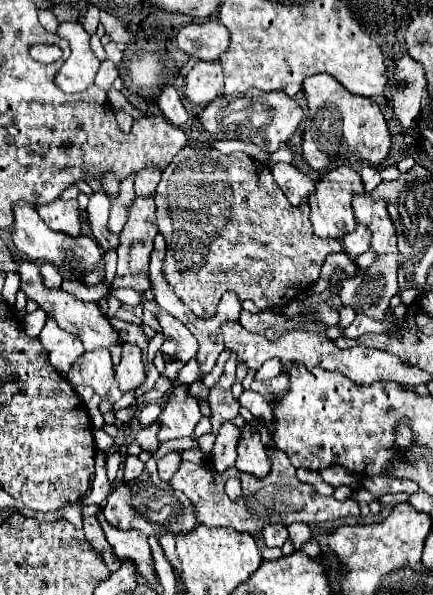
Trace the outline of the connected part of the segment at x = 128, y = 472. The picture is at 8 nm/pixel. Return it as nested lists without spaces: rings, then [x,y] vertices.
[[[127,457],[125,459],[125,475],[123,475],[123,479],[133,481],[143,473],[143,469],[145,469],[145,463],[141,463],[139,457]]]

